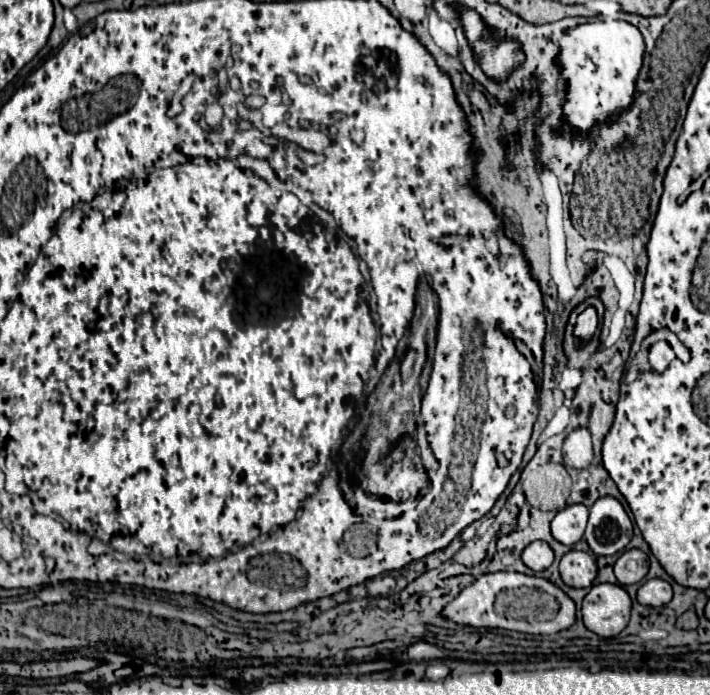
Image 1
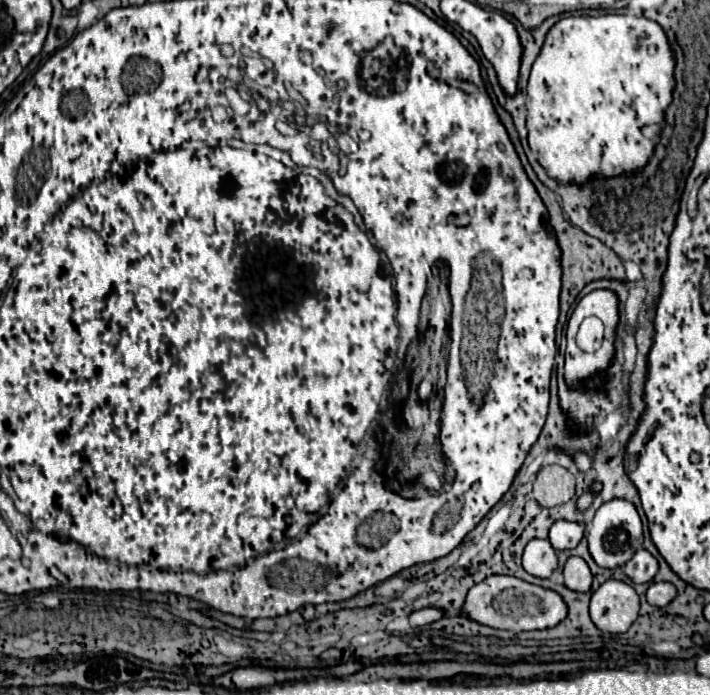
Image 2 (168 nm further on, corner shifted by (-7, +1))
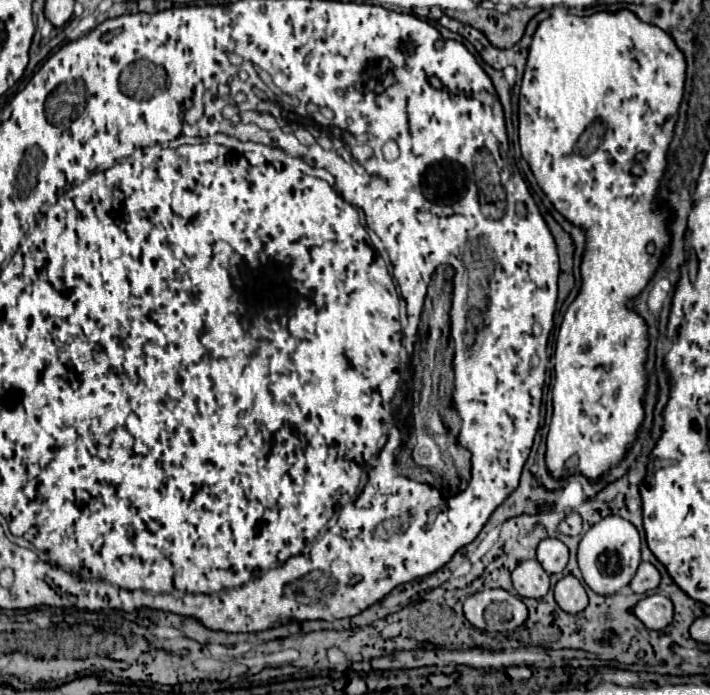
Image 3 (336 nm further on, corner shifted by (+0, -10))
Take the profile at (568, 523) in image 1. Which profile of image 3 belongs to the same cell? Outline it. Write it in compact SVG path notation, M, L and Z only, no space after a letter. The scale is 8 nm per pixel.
M545 538L539 548L537 548L537 560L541 562L541 566L553 574L553 572L561 572L567 566L569 560L569 550L565 548L565 544L557 538Z

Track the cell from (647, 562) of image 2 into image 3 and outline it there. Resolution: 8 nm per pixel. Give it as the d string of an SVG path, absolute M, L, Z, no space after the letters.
M641 562L633 580L629 582L629 588L637 594L645 594L649 590L655 590L659 586L659 580L661 580L661 576L659 576L657 568L649 562Z

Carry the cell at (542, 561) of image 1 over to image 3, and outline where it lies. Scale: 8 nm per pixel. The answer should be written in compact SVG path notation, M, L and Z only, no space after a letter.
M523 560L513 570L513 586L519 596L541 598L549 590L549 574L537 560Z

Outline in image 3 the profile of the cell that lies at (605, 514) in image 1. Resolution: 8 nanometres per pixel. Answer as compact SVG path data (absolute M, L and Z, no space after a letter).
M607 516L595 526L579 542L579 568L585 584L597 594L615 594L629 584L639 562L641 562L641 538L637 528L621 516Z

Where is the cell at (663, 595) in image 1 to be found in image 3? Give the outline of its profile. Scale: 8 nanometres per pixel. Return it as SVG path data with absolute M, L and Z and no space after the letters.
M649 594L635 606L637 618L651 630L663 630L673 620L673 604L665 594Z

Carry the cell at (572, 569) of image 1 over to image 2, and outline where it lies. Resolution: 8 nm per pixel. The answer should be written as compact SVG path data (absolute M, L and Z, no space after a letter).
M570 557L564 565L564 585L572 591L586 593L592 587L592 573L584 559Z

